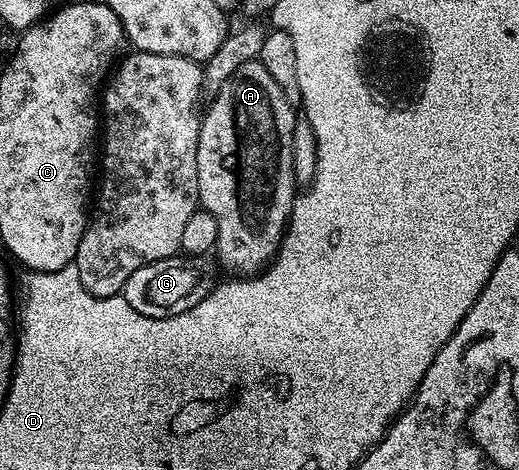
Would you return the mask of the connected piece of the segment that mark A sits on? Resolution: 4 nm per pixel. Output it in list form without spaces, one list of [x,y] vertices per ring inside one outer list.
[[[252,59],[227,81],[212,96],[213,104],[201,116],[199,141],[197,142],[197,180],[199,181],[199,203],[204,211],[215,217],[219,225],[219,237],[215,256],[233,277],[260,275],[273,262],[281,240],[287,230],[289,210],[295,198],[295,180],[292,167],[292,135],[299,120],[294,104],[283,97],[283,89],[275,85],[271,73]]]

